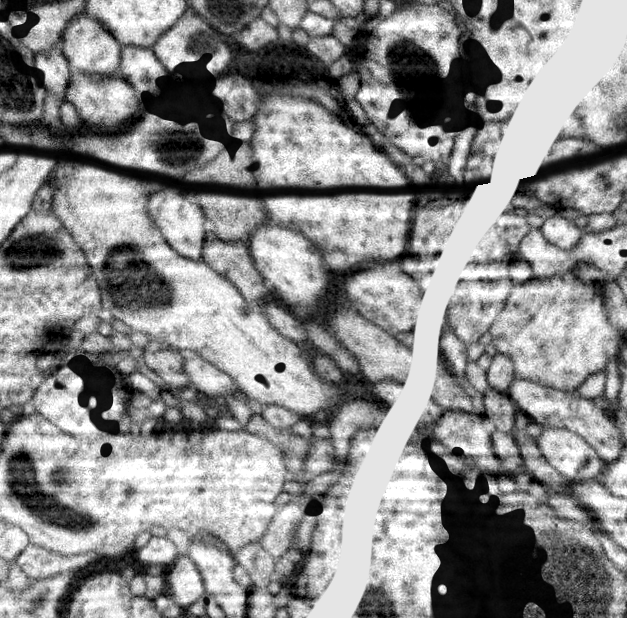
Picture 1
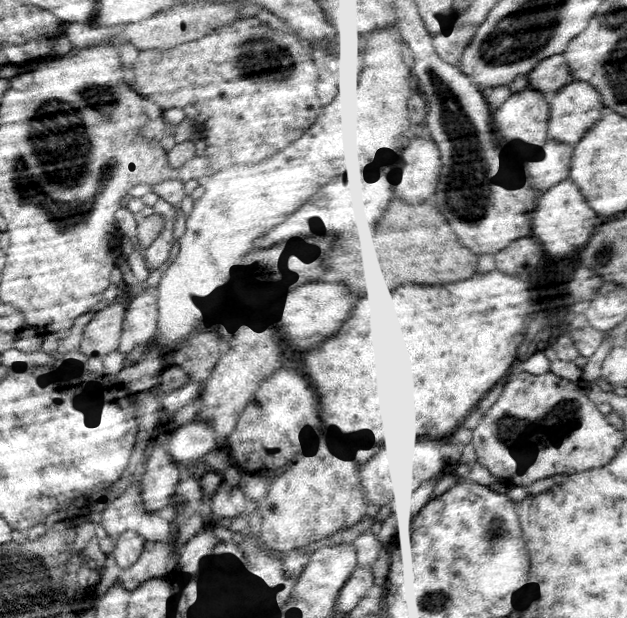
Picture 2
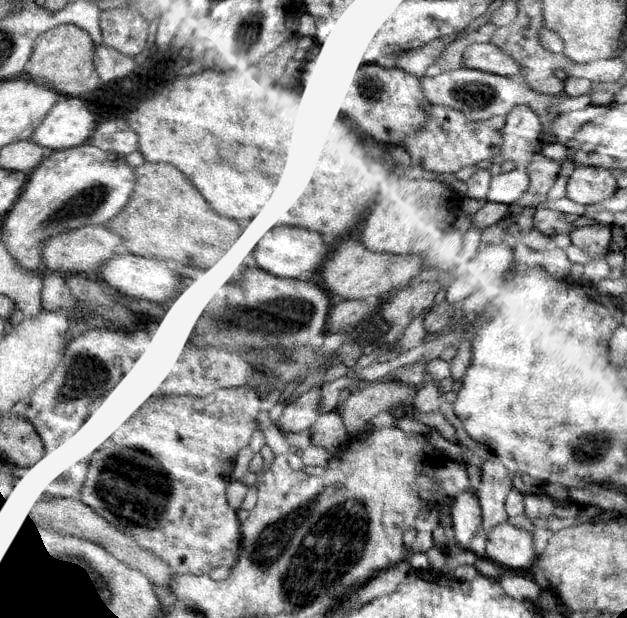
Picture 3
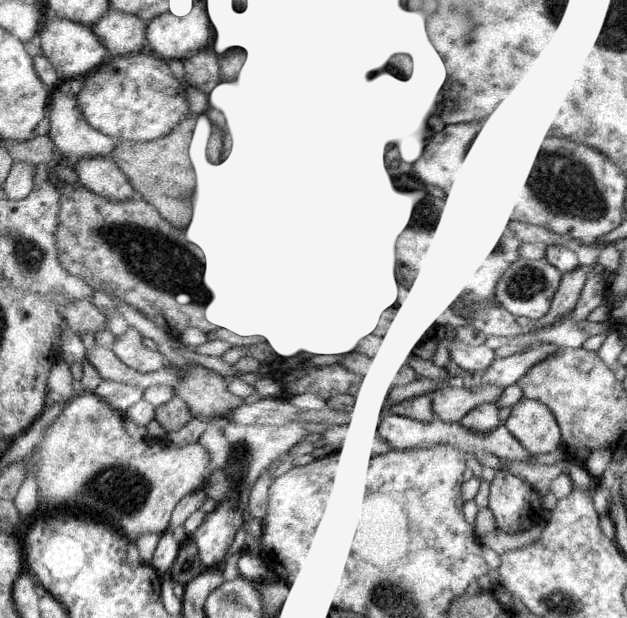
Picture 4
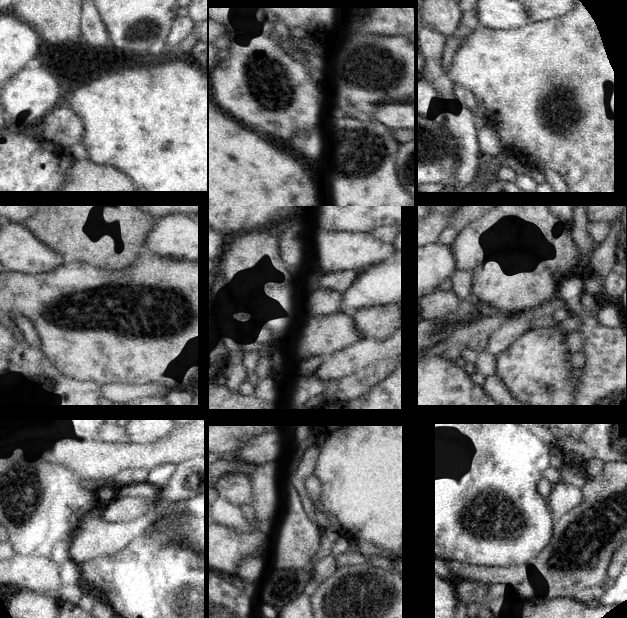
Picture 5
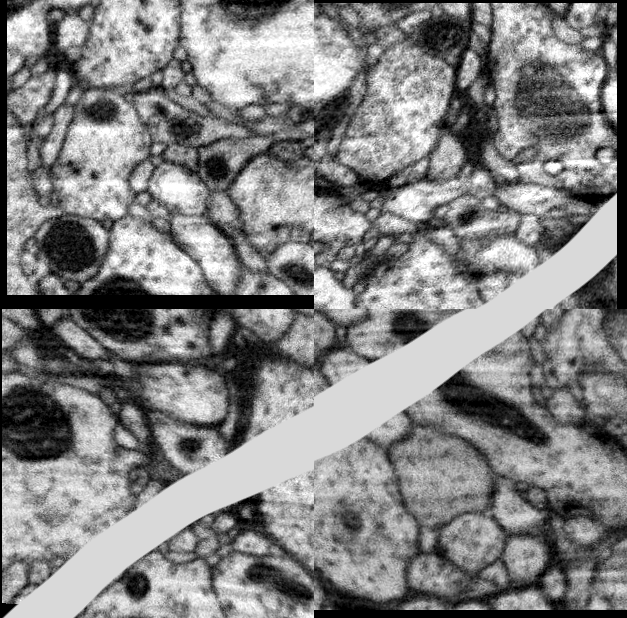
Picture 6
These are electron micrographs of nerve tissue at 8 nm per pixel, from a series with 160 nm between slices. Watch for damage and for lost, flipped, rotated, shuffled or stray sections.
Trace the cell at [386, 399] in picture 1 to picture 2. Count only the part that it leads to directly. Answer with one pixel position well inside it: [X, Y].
[190, 444]

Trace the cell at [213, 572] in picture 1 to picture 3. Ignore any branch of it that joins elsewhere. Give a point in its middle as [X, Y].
[513, 547]

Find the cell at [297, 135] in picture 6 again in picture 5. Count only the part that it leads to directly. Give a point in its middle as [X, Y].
[377, 322]

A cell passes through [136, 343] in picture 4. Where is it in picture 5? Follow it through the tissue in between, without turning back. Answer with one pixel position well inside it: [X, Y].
[148, 427]

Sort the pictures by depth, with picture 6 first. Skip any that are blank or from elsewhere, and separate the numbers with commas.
6, 5, 4, 3, 2, 1

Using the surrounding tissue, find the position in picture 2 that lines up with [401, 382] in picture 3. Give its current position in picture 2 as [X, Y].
[124, 322]

